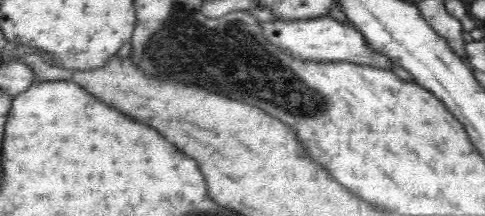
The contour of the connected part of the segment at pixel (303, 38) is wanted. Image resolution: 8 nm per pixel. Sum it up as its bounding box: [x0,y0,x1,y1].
[261,18,394,71]

